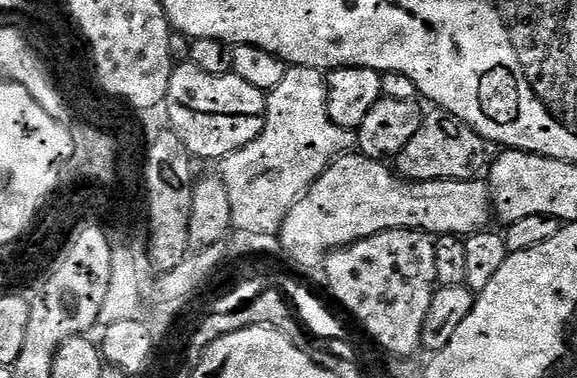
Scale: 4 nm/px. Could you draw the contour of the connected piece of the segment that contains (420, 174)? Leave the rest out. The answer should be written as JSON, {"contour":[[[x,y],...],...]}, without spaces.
{"contour":[[[443,111],[429,112],[422,127],[394,159],[394,168],[407,181],[471,181],[479,178],[490,164],[489,142],[465,121]]]}

